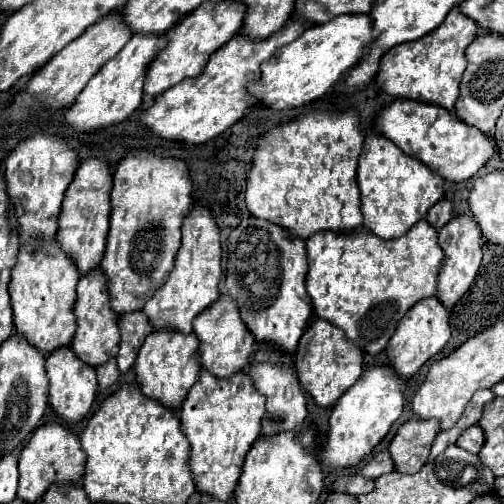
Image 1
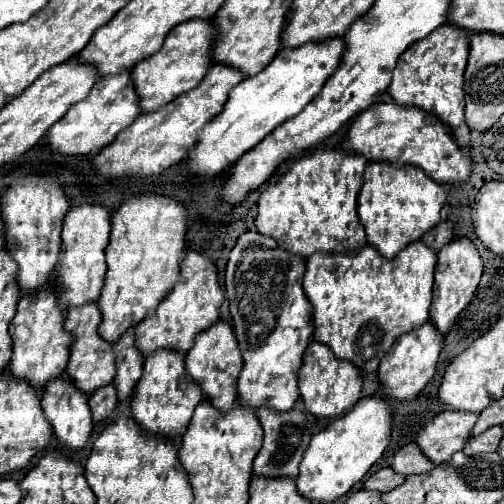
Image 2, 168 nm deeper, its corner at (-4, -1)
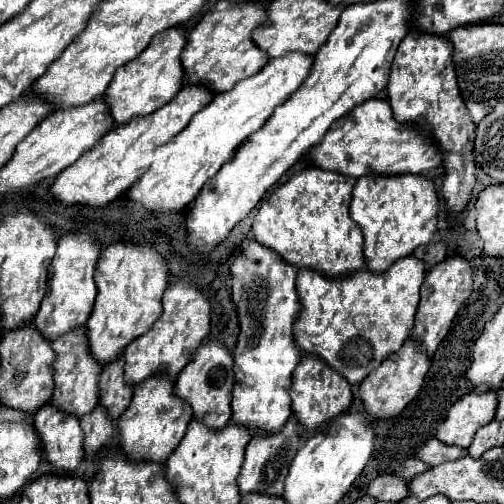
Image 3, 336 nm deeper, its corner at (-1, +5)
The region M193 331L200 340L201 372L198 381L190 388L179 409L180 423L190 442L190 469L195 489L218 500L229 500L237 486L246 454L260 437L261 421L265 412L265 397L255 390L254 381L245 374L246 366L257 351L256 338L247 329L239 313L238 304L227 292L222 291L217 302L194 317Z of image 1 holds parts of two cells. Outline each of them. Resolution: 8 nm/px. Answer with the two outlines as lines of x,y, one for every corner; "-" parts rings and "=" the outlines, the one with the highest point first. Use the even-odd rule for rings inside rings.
224,291
219,295
217,302
209,306
209,309
203,310
194,317
193,331
200,340
201,367
211,372
213,376
228,378
235,372
245,371
253,353
257,351
256,338
242,320
238,304
=
201,369
198,381
179,409
182,430
190,442
189,463
196,490
218,500
229,500
240,479
246,454
260,437
264,412
265,397
255,390
254,381
245,371
220,378

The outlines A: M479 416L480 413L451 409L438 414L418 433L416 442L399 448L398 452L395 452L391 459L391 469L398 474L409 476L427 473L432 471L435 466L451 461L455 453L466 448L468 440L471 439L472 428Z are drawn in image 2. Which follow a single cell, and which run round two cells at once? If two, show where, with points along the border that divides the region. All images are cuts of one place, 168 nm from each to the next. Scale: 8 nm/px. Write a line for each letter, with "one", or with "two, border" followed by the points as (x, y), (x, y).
A: two, border (416, 441), (420, 450), (435, 465)

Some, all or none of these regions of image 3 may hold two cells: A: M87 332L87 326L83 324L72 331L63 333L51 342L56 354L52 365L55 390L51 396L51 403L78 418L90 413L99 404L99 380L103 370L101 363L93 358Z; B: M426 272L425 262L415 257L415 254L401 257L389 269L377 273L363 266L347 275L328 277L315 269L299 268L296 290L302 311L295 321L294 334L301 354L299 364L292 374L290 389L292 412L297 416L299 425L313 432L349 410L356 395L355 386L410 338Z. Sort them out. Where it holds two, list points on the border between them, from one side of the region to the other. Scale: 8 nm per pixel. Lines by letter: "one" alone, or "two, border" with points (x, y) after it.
A: one
B: two, border (301, 352), (310, 352), (319, 356), (354, 387)

